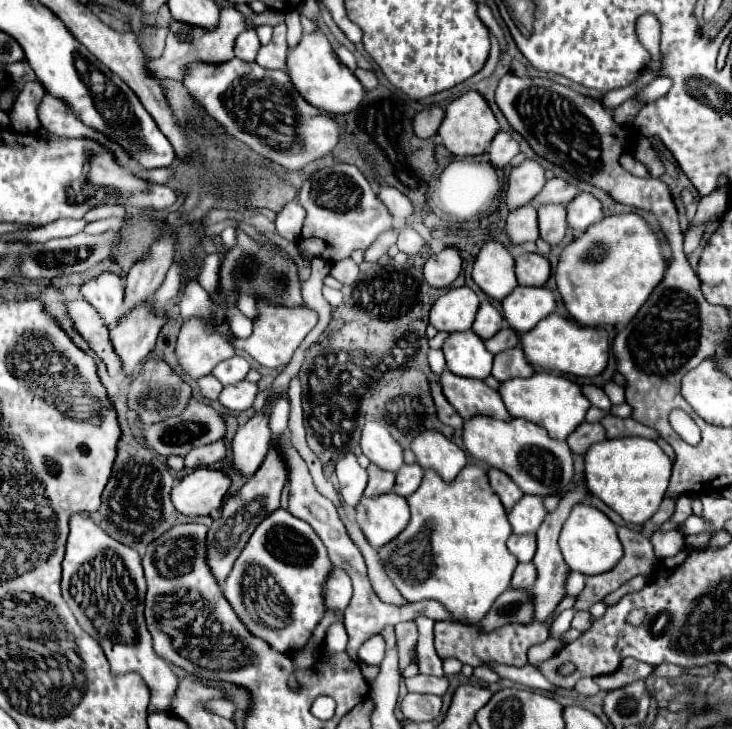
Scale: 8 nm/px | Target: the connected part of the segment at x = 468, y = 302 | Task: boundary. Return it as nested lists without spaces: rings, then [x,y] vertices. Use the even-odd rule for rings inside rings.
[[[452,288],[434,302],[430,310],[430,324],[446,332],[466,332],[472,328],[478,306],[480,298],[472,288]]]

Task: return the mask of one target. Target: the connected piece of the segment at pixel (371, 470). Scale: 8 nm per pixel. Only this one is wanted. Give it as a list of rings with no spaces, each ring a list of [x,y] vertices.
[[[370,464],[368,466],[368,486],[366,486],[366,496],[380,496],[392,492],[394,486],[394,474],[380,470],[378,466]]]

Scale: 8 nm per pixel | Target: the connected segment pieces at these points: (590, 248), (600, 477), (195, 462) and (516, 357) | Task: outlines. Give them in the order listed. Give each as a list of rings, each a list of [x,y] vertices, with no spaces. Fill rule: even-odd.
[[[634,212],[614,214],[592,224],[580,238],[564,248],[556,268],[556,284],[570,316],[582,326],[626,326],[648,300],[652,290],[660,284],[666,268],[668,264],[662,254],[660,240],[656,238],[650,224]]]
[[[612,438],[592,446],[586,456],[586,482],[594,496],[616,510],[626,522],[644,524],[658,510],[670,482],[672,462],[662,448],[648,438]]]
[[[224,440],[204,444],[194,448],[192,452],[186,454],[186,468],[198,468],[198,466],[212,466],[220,462],[226,456],[226,444]]]
[[[516,346],[512,350],[504,350],[494,356],[492,376],[498,382],[506,382],[510,378],[528,378],[532,374],[534,374],[534,368],[526,362],[520,346]]]

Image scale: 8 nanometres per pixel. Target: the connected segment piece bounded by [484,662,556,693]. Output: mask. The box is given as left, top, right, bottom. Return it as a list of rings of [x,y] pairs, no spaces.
[[[484,662],[484,666],[490,666],[500,678],[509,679],[522,684],[529,689],[541,689],[553,693],[556,686],[547,682],[538,669],[527,663],[523,667],[514,667],[499,664],[496,662]]]

